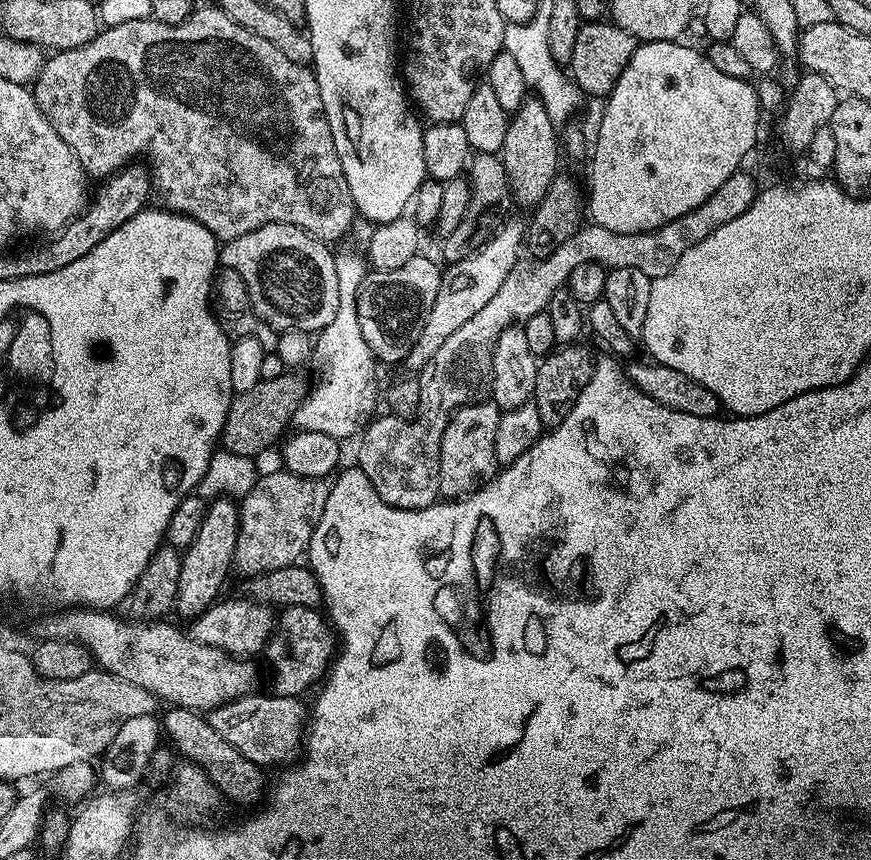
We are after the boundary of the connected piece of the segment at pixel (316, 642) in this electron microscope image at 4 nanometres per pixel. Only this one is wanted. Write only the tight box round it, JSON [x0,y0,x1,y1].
[266,606,337,697]

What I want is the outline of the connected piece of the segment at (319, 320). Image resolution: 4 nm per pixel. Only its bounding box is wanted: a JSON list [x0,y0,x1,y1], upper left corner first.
[220,224,338,334]

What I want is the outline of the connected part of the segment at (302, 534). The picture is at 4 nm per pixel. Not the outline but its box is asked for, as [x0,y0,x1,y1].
[232,470,331,578]

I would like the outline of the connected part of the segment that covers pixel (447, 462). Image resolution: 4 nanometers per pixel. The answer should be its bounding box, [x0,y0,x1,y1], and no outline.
[438,398,501,498]

